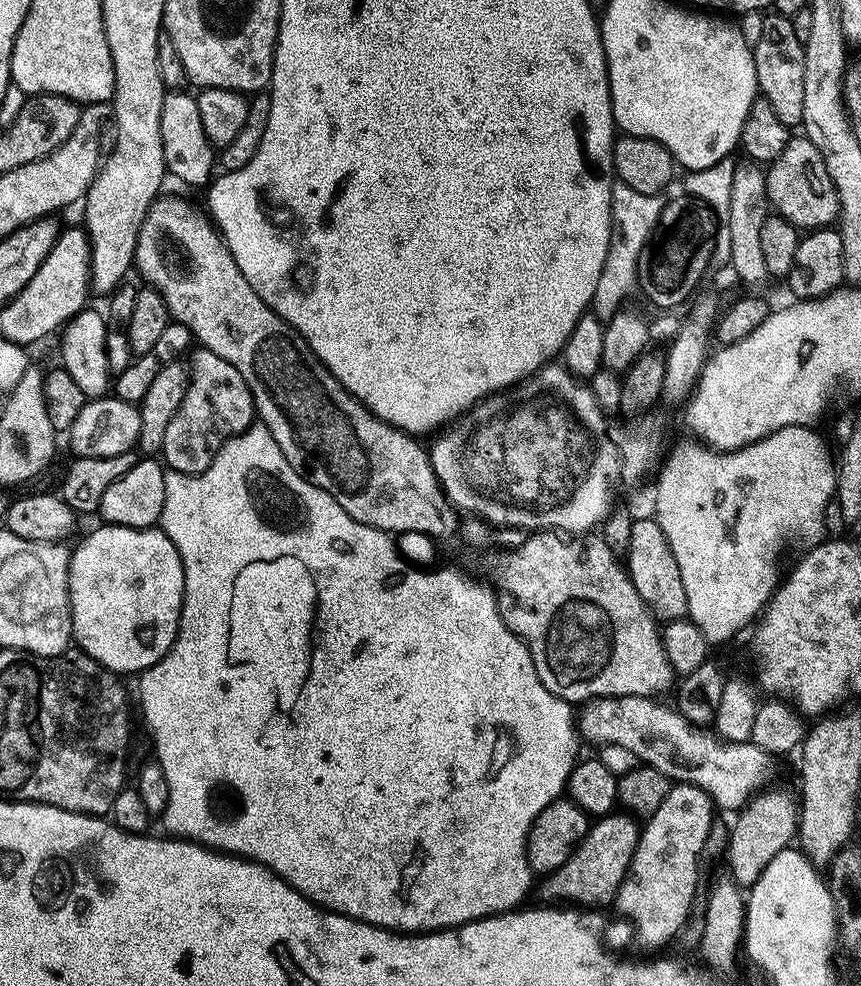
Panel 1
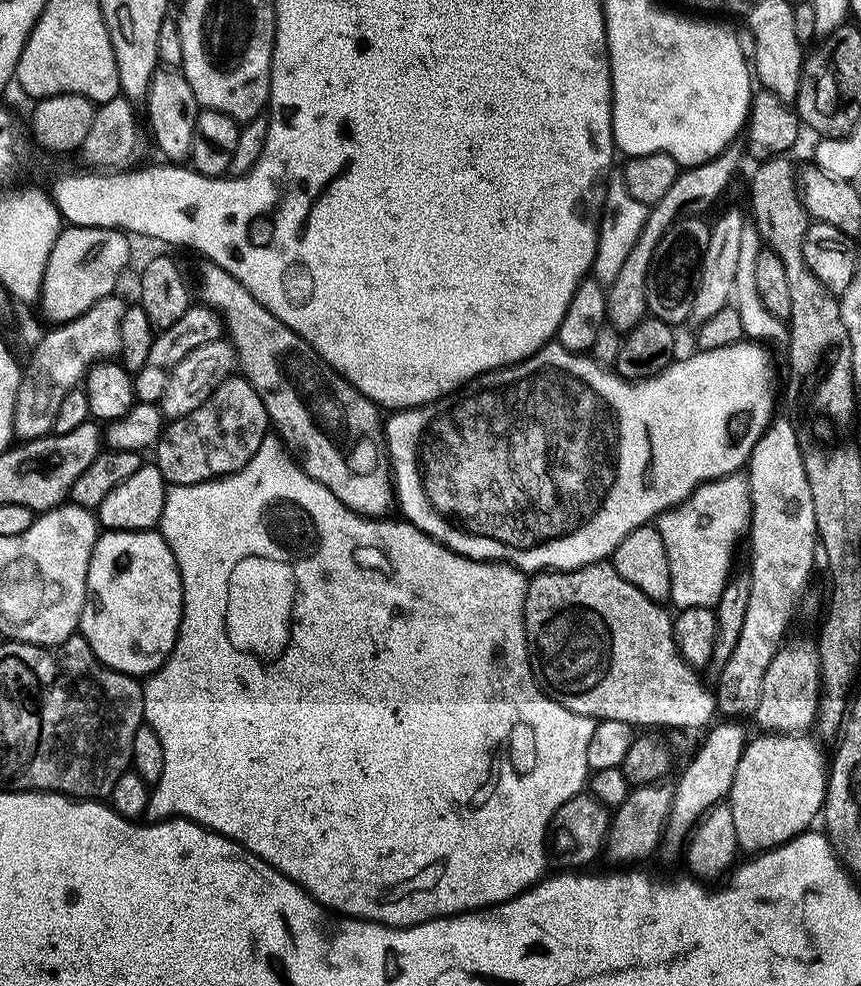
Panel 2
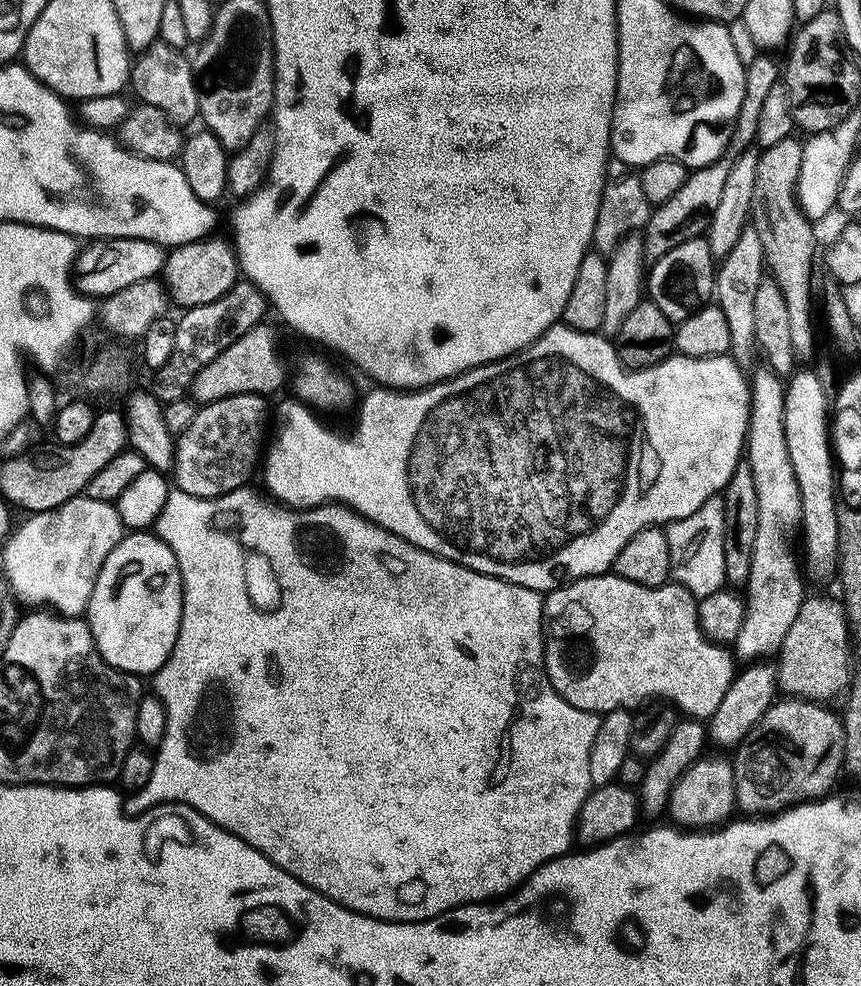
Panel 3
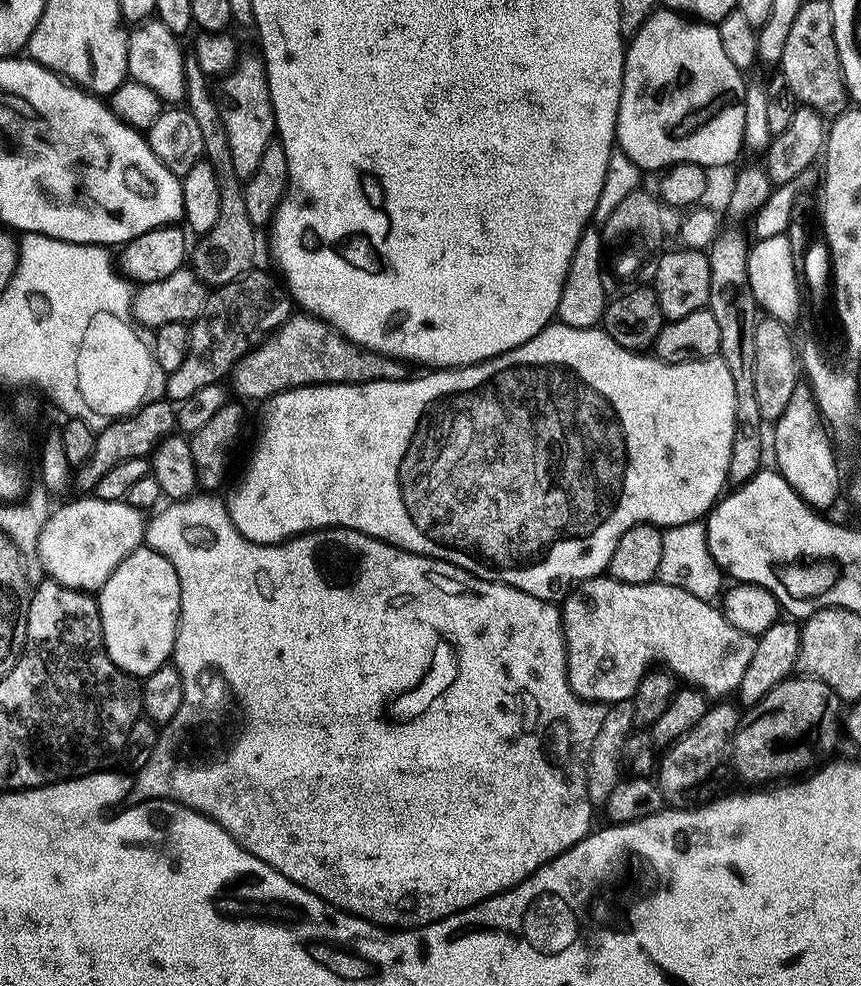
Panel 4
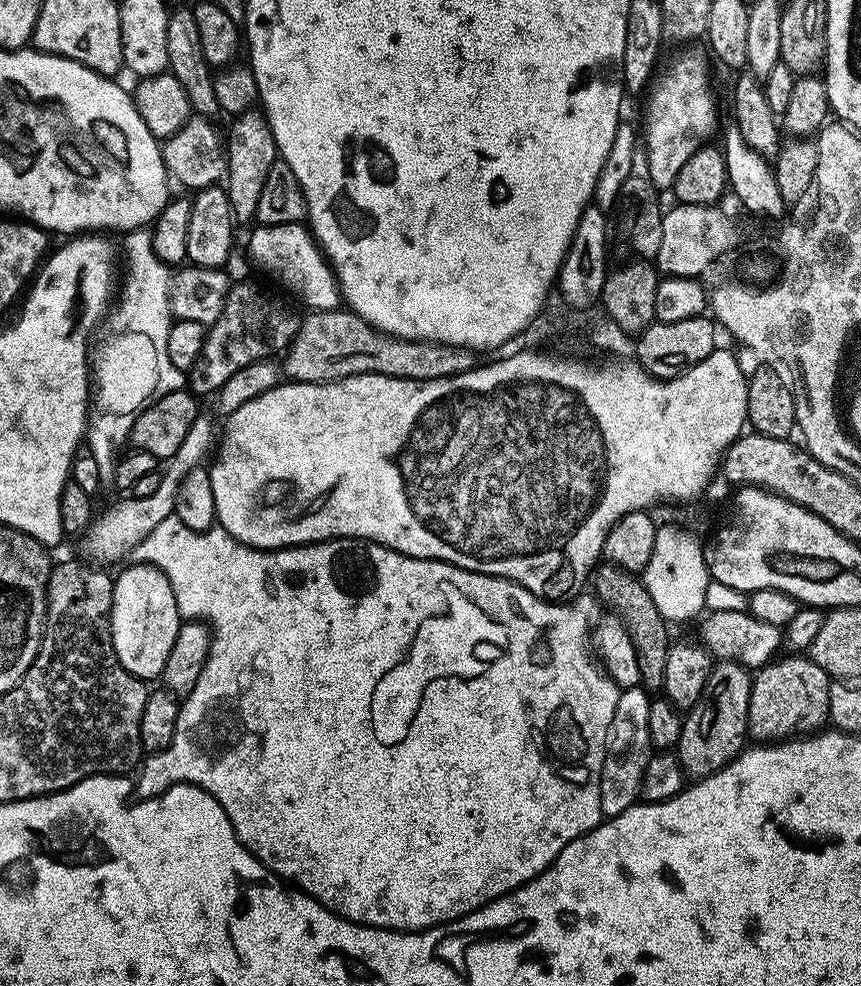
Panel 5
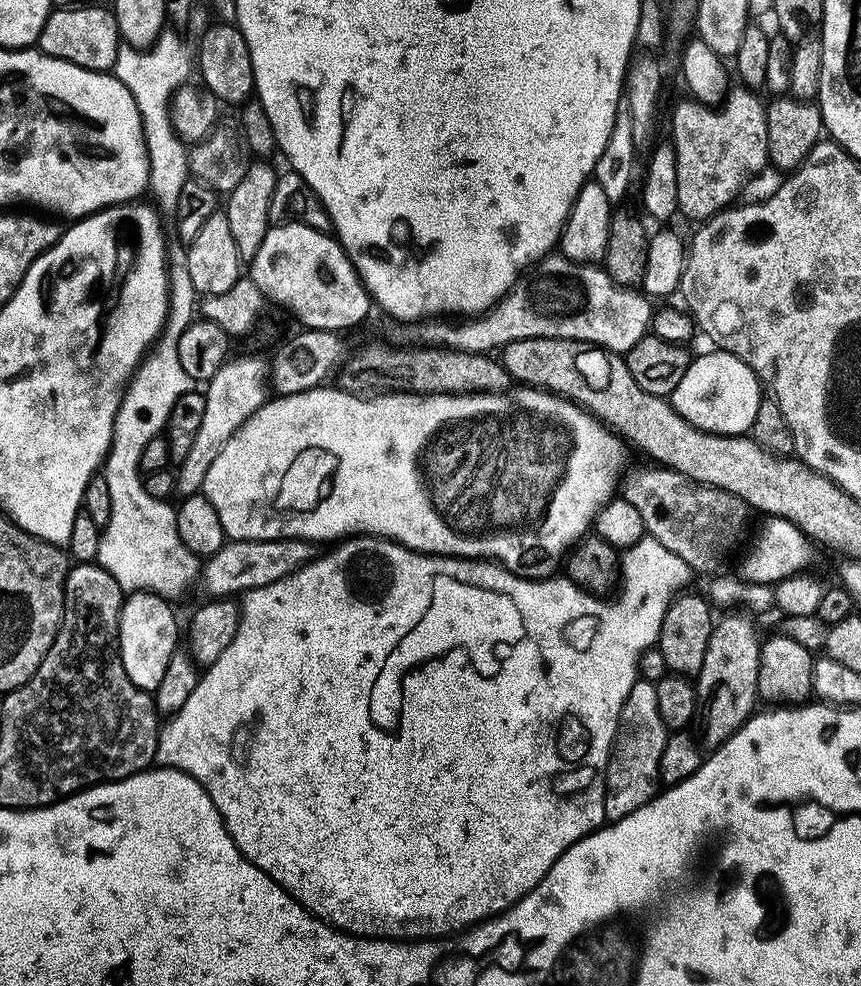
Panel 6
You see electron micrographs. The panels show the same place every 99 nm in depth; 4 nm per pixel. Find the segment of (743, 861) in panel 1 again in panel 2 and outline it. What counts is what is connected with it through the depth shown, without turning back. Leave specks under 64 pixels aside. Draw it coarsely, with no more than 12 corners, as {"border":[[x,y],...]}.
{"border":[[811,735],[757,736],[728,799],[750,856],[821,817],[829,757]]}

